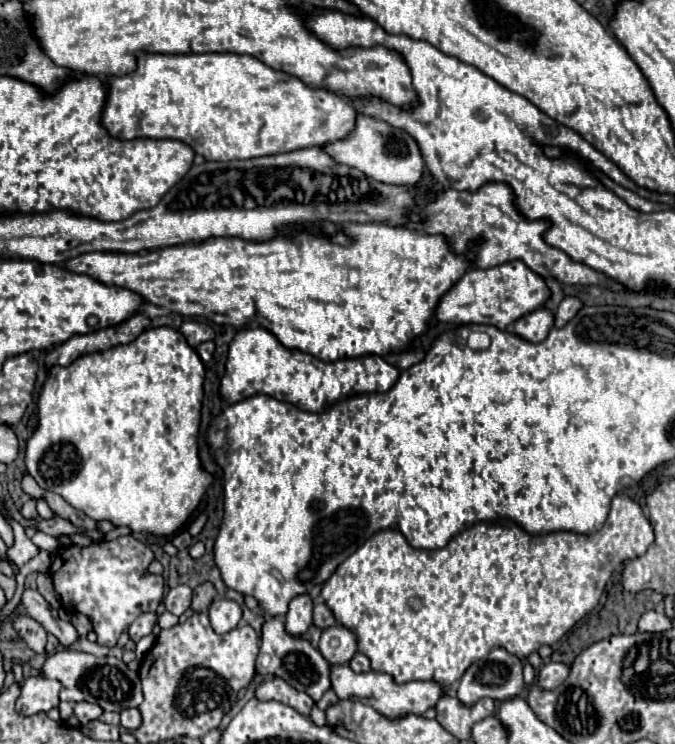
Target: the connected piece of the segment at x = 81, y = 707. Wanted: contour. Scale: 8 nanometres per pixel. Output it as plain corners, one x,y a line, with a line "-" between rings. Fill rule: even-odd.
76,702
74,704
74,716
80,720
80,724
100,718
100,714
102,714
102,708
98,704
90,704
90,702

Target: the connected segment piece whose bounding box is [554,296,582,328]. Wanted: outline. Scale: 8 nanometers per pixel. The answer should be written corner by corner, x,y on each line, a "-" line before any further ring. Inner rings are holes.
564,298
556,310
556,316
554,316
554,326
556,328
562,328
568,320
572,320
576,316
576,312
582,308
582,302
578,298

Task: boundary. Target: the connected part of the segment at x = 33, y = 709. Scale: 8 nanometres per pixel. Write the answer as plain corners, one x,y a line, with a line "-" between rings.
44,676
26,678
22,682
20,698
16,700
16,712
22,716
48,712
50,708
58,706
58,692
60,692
58,680
48,680

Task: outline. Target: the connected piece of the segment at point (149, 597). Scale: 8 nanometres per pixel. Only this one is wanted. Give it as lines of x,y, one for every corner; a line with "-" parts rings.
120,536
112,542
92,546
68,546
54,554
50,576
62,598
66,612
78,612
90,618
98,644
116,646
116,640
144,612
154,612
164,596
162,576
150,574
148,566
154,552
134,536

